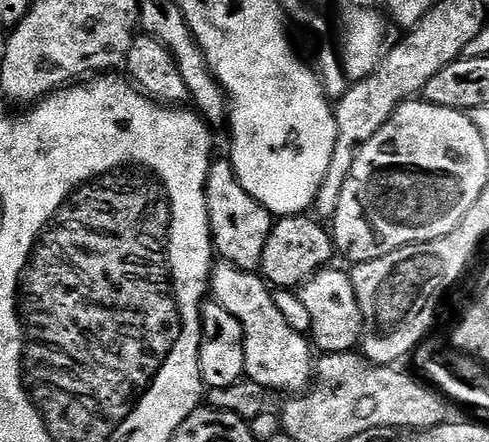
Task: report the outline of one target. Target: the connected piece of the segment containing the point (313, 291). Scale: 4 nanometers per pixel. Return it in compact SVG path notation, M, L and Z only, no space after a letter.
M328 265L316 275L310 275L298 288L297 294L305 309L309 309L309 335L314 346L320 352L336 355L360 346L363 338L363 314L351 284L350 274L346 270L334 271L333 268L334 266Z

